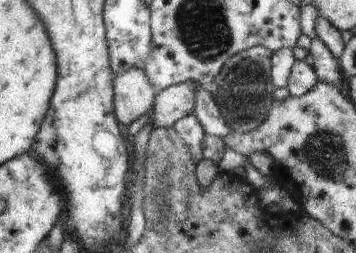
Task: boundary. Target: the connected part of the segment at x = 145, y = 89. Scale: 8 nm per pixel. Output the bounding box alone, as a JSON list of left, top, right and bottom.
[113,68,155,127]

